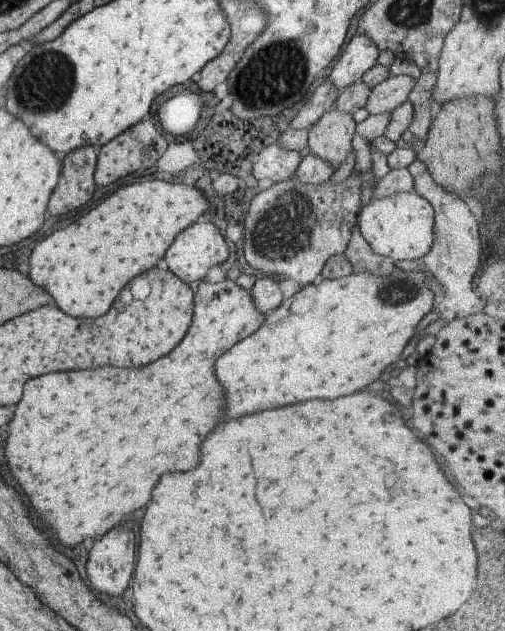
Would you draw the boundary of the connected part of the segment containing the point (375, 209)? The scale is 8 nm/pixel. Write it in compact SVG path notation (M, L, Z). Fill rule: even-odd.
M413 191L372 198L357 214L358 231L367 246L374 254L387 257L392 262L424 262L434 242L432 224L435 224L432 206Z

